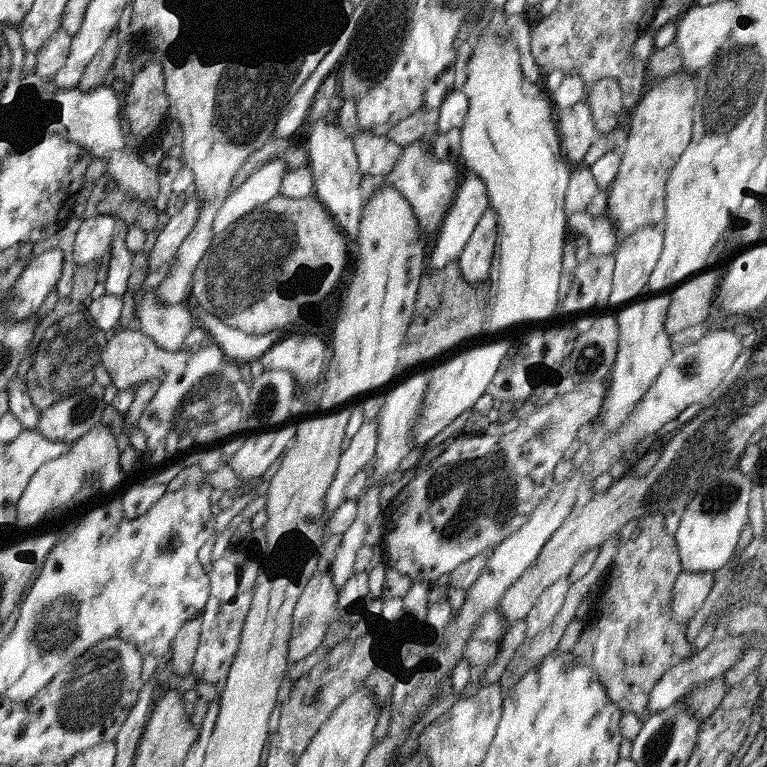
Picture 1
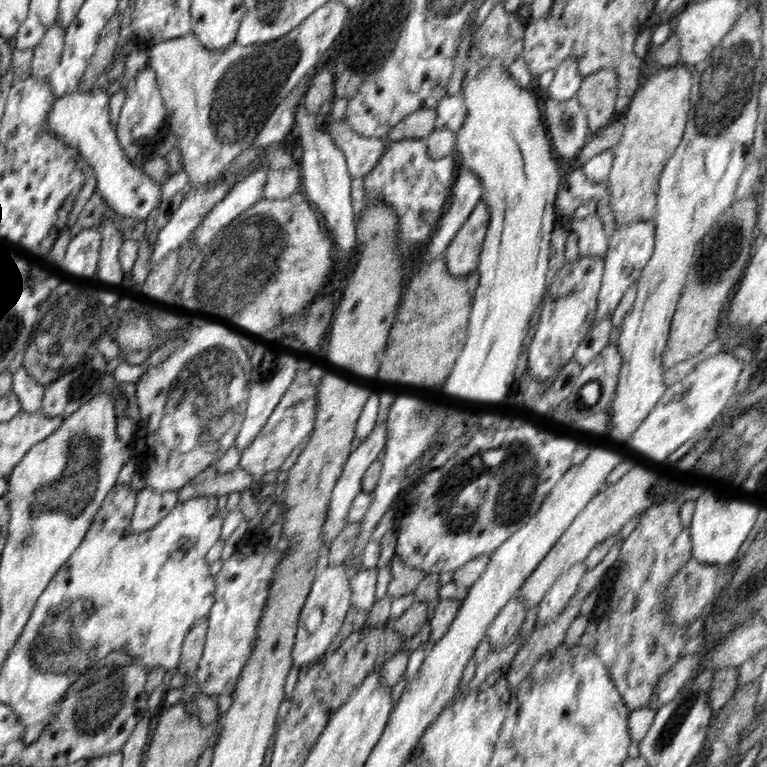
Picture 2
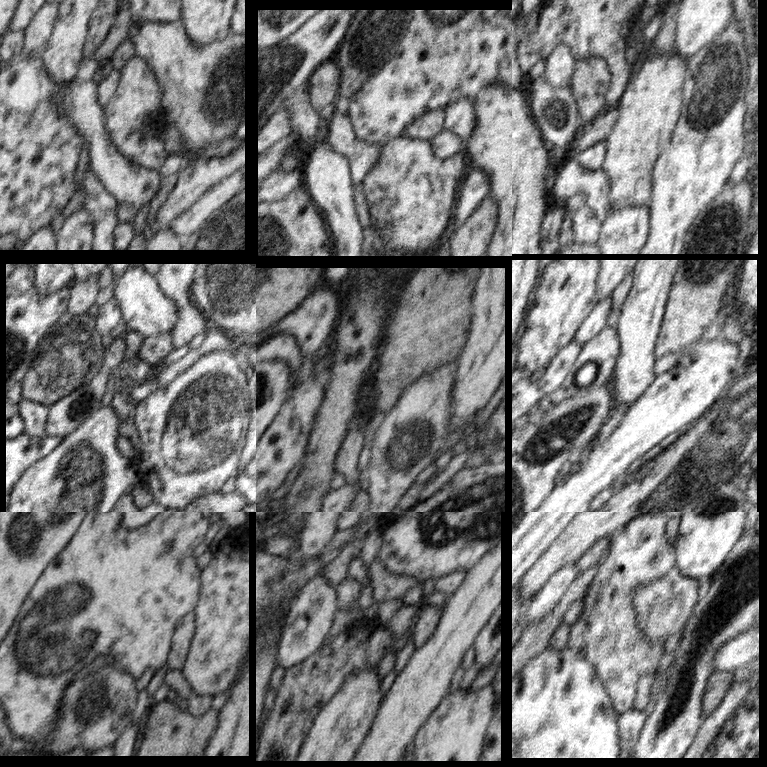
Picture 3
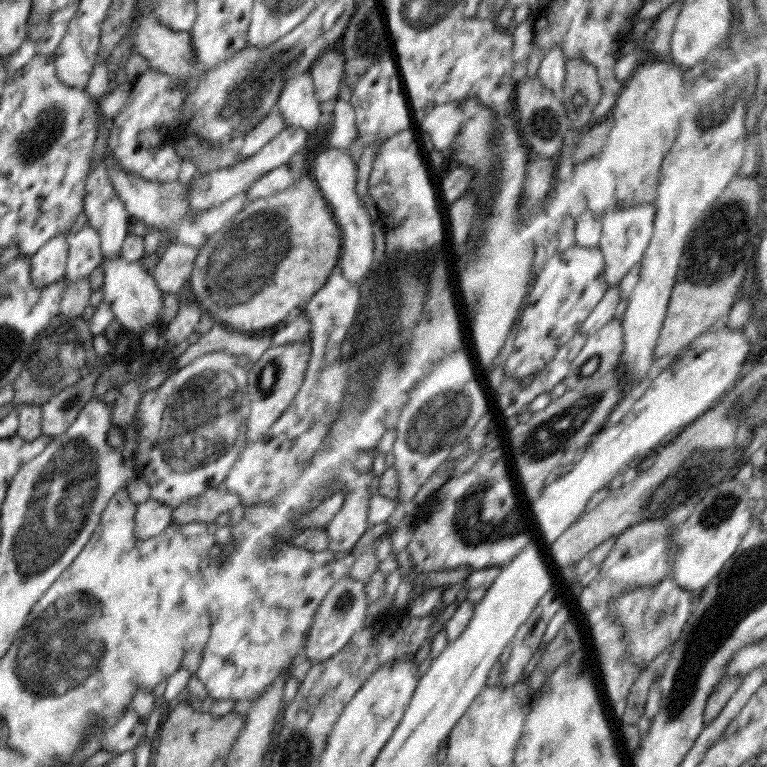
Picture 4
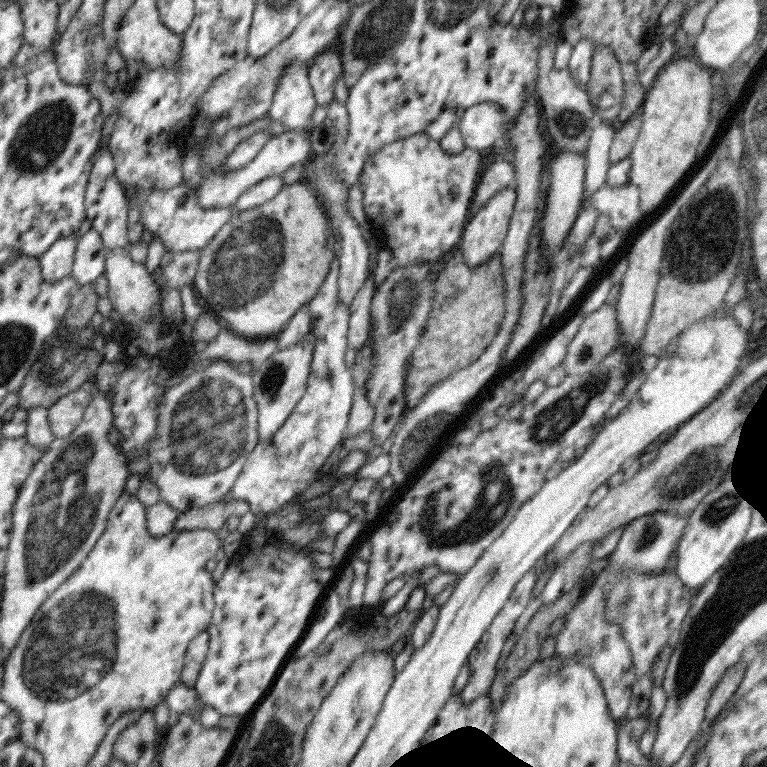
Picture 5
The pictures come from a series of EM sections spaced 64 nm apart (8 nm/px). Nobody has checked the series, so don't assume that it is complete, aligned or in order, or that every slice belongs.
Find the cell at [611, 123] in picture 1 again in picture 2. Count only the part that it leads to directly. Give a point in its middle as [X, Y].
[598, 94]

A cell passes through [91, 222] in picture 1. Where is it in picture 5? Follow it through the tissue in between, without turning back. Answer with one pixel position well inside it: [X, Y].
[90, 262]

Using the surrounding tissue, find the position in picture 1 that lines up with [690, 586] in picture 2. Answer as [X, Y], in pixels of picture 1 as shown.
[681, 597]

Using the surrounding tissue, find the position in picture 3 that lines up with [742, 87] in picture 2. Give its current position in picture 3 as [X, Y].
[735, 80]

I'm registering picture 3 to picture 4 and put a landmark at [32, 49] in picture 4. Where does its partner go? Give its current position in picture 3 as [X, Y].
[20, 40]

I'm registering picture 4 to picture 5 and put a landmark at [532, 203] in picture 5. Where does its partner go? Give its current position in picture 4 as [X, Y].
[495, 203]

